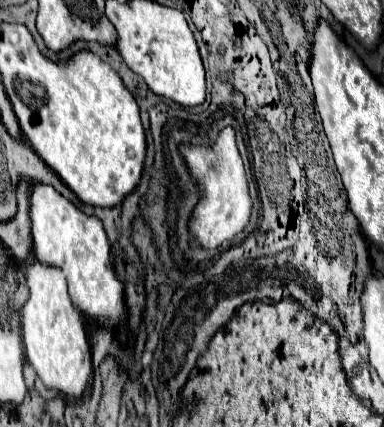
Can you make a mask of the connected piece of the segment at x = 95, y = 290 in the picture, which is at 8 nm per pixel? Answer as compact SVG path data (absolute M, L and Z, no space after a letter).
M37 183L33 187L29 203L35 257L65 273L69 297L89 321L97 321L101 327L121 327L125 321L123 283L115 277L111 247L103 223L97 217L85 215L69 199L45 183Z

